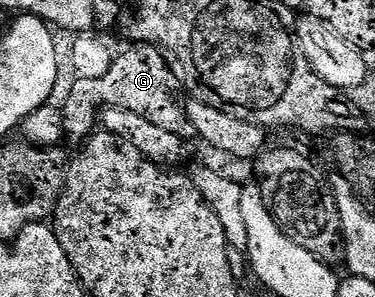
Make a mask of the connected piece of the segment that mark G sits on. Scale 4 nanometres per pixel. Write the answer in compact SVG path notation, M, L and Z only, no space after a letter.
M148 45L130 46L130 51L125 51L116 56L111 65L111 69L103 77L98 79L77 79L74 87L70 89L69 96L65 99L65 105L60 108L62 117L65 121L65 134L69 139L81 139L85 141L94 134L95 128L99 123L99 112L108 107L118 107L119 109L130 110L139 113L153 125L159 125L167 133L177 134L184 141L194 138L195 132L191 121L187 117L185 108L181 101L177 101L177 95L173 92L173 83L175 87L175 76L167 62L166 56L161 48Z

